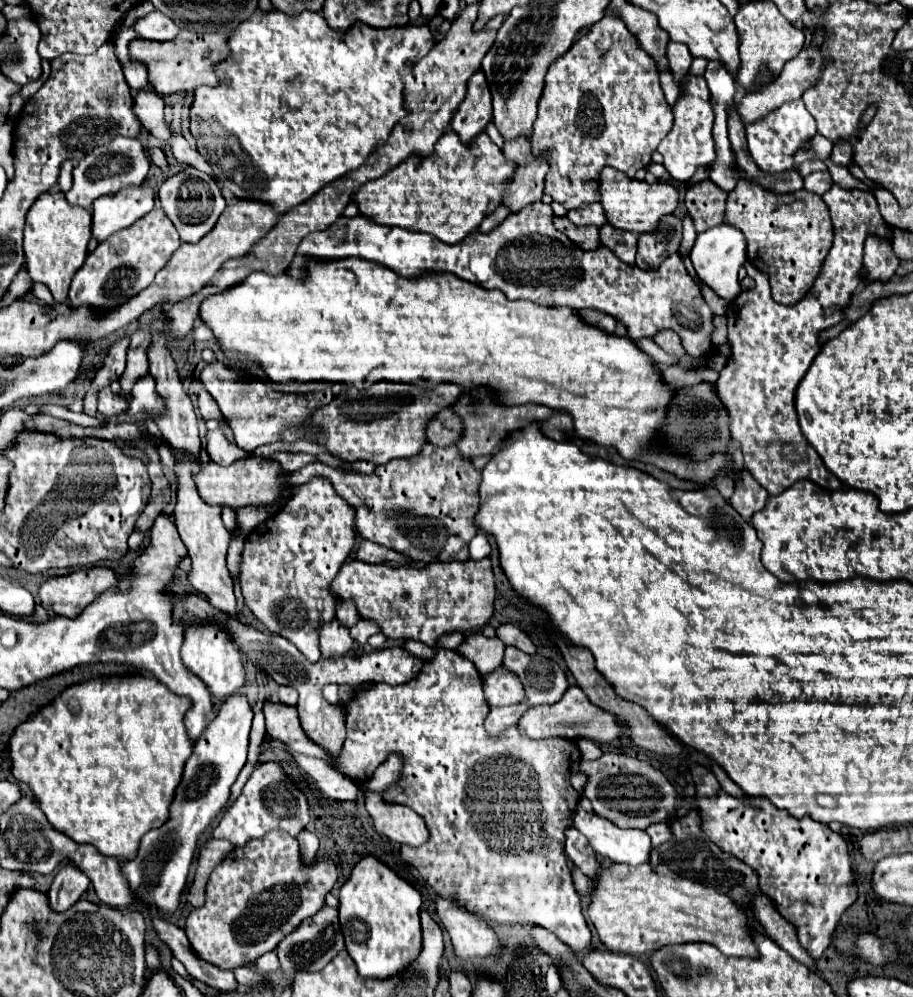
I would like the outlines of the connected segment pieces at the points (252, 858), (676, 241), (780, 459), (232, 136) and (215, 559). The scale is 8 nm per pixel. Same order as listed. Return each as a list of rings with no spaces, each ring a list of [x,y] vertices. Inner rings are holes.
[[[274,830],[260,840],[248,842],[248,846],[232,850],[224,858],[224,862],[216,866],[206,888],[206,904],[192,910],[184,926],[190,946],[192,950],[196,950],[196,954],[200,954],[200,958],[224,970],[234,970],[238,966],[250,964],[264,952],[276,950],[284,934],[290,934],[290,930],[294,930],[304,918],[316,914],[324,906],[324,896],[334,888],[336,880],[338,872],[332,862],[316,862],[312,868],[304,868],[300,864],[298,842],[294,838],[288,838],[288,834]]]
[[[666,214],[658,224],[658,232],[638,236],[636,264],[640,268],[656,268],[666,256],[674,254],[680,248],[680,242],[682,220],[676,214]]]
[[[832,184],[822,200],[828,204],[836,240],[810,292],[792,306],[778,304],[772,300],[768,276],[760,274],[760,270],[748,262],[746,272],[754,278],[756,286],[740,292],[726,310],[732,356],[720,370],[716,390],[730,412],[730,434],[742,446],[744,466],[768,490],[768,494],[780,494],[802,478],[808,478],[826,490],[844,488],[844,484],[826,470],[816,450],[800,434],[794,392],[820,350],[818,332],[842,320],[840,310],[844,310],[848,298],[860,286],[858,272],[862,268],[862,250],[868,232],[892,240],[892,232],[880,216],[872,190],[844,190],[838,184]]]
[[[258,8],[248,20],[240,22],[238,28],[232,30],[232,34],[228,36],[228,48],[230,48],[228,58],[214,64],[214,72],[220,78],[220,84],[214,88],[210,86],[196,88],[194,102],[190,106],[190,132],[196,138],[196,148],[212,166],[216,178],[220,180],[224,188],[228,188],[238,198],[256,198],[262,202],[270,202],[278,210],[278,214],[284,214],[290,208],[298,206],[300,202],[312,198],[312,194],[316,194],[328,182],[362,166],[368,154],[388,138],[392,126],[406,114],[406,110],[402,108],[402,74],[404,70],[412,70],[412,66],[428,54],[428,50],[434,46],[434,38],[428,26],[424,24],[422,26],[412,24],[412,26],[400,26],[400,28],[372,28],[370,26],[370,32],[362,32],[362,28],[364,28],[362,22],[354,22],[346,32],[336,32],[326,24],[326,20],[318,12],[312,12],[312,10],[290,16],[276,8],[268,12]]]
[[[178,460],[178,502],[174,508],[176,516],[176,528],[178,534],[188,550],[188,556],[192,558],[192,568],[188,572],[188,582],[204,594],[208,600],[212,600],[212,606],[236,614],[236,596],[234,596],[234,582],[230,576],[230,570],[226,566],[226,552],[230,544],[230,532],[224,528],[222,518],[220,518],[220,506],[212,506],[204,502],[196,490],[192,474],[198,472],[196,464],[184,464]]]

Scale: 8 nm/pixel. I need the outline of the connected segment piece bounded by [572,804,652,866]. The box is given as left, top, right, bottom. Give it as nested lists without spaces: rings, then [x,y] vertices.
[[[580,804],[572,814],[572,824],[588,838],[596,854],[610,858],[612,862],[630,866],[650,862],[652,844],[644,830],[622,830],[614,822],[594,812],[586,812]]]

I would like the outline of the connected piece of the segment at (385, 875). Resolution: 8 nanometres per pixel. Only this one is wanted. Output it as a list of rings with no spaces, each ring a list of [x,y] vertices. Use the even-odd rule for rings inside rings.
[[[372,856],[362,858],[352,870],[350,878],[342,884],[338,900],[346,950],[356,962],[362,978],[392,978],[420,956],[422,928],[418,914],[422,896],[388,866]]]

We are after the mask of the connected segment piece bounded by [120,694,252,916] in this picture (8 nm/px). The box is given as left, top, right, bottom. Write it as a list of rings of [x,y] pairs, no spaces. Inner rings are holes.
[[[234,694],[222,702],[218,716],[212,726],[208,726],[208,734],[194,744],[194,752],[184,766],[182,780],[174,792],[174,800],[170,802],[168,820],[160,828],[154,828],[142,836],[138,852],[132,860],[120,862],[120,872],[134,892],[134,898],[148,908],[156,906],[168,916],[178,910],[198,838],[228,804],[230,786],[236,782],[242,766],[246,764],[250,724],[252,708],[246,696]]]

